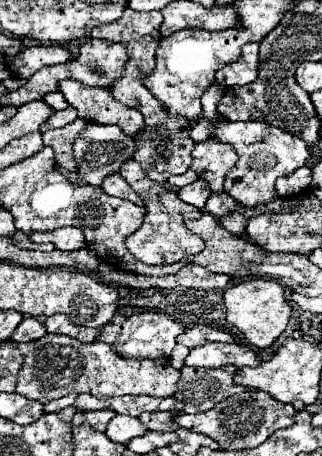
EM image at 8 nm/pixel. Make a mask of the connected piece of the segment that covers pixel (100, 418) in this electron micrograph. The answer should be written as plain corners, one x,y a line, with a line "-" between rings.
96,410
96,412
84,412
84,422
88,422
96,432
104,432
108,420
114,416
116,412
112,410

